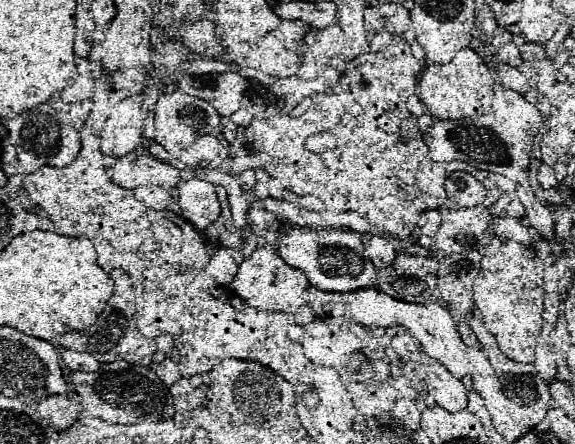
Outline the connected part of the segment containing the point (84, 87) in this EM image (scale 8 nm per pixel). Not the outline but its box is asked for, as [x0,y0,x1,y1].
[64,57,90,103]

